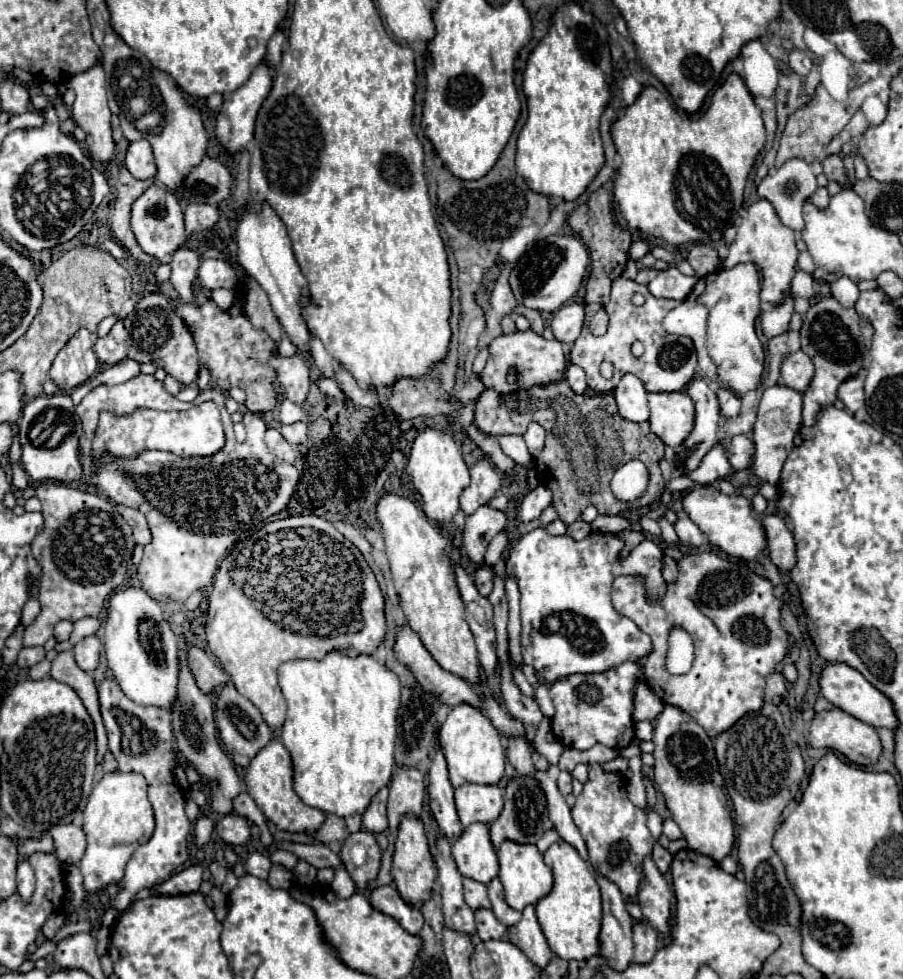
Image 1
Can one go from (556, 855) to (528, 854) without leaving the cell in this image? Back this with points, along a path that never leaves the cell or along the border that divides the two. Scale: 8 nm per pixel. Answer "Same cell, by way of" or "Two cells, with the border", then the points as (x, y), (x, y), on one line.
Two cells, with the border (535, 905), (551, 892), (554, 882), (552, 870), (545, 864), (542, 855)

